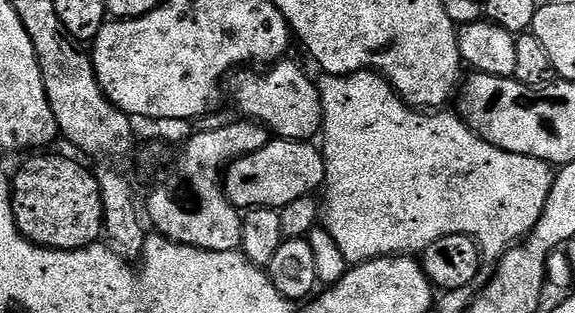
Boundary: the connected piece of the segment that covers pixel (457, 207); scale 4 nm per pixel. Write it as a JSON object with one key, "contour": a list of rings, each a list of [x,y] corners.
{"contour":[[[361,70],[357,74],[325,74],[319,82],[323,116],[321,132],[319,135],[319,149],[325,155],[325,184],[323,195],[323,226],[329,229],[329,238],[337,245],[337,250],[346,258],[346,263],[356,264],[366,262],[372,258],[386,257],[385,242],[405,242],[409,234],[466,234],[477,241],[482,255],[486,259],[500,259],[506,250],[518,245],[528,238],[529,233],[539,224],[539,216],[543,216],[543,208],[547,204],[547,196],[553,187],[555,170],[552,165],[538,158],[523,156],[515,152],[507,152],[503,148],[495,148],[495,144],[487,144],[474,130],[462,122],[456,113],[426,112],[421,108],[408,106],[400,96],[393,91],[393,86],[388,78],[382,78],[380,73],[372,70]]]}

